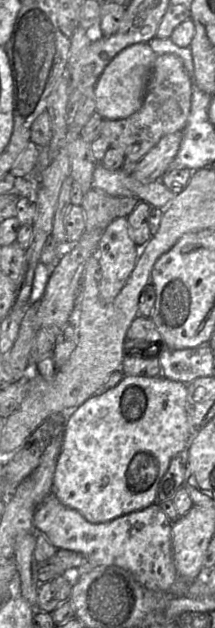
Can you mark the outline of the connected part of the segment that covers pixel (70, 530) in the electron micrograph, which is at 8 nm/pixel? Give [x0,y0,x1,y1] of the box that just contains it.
[34,493,178,591]

